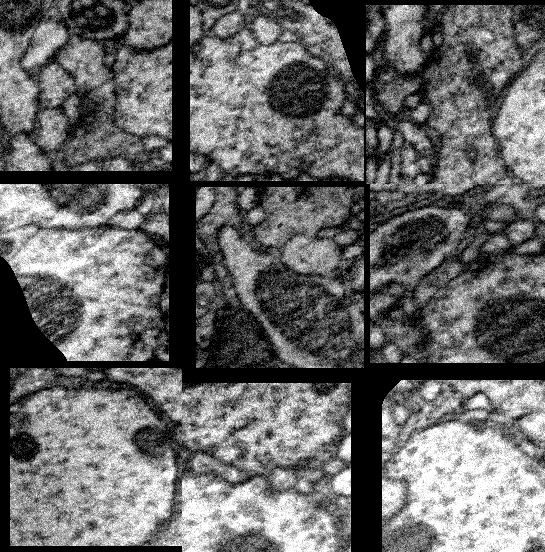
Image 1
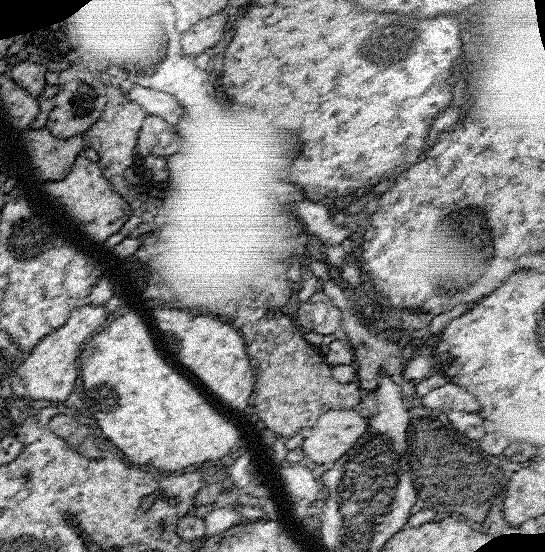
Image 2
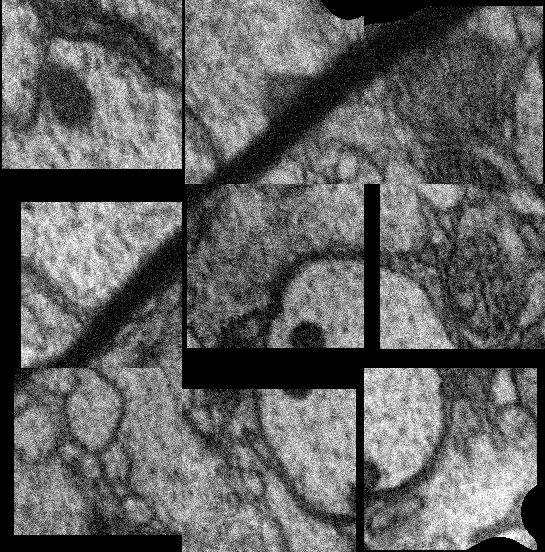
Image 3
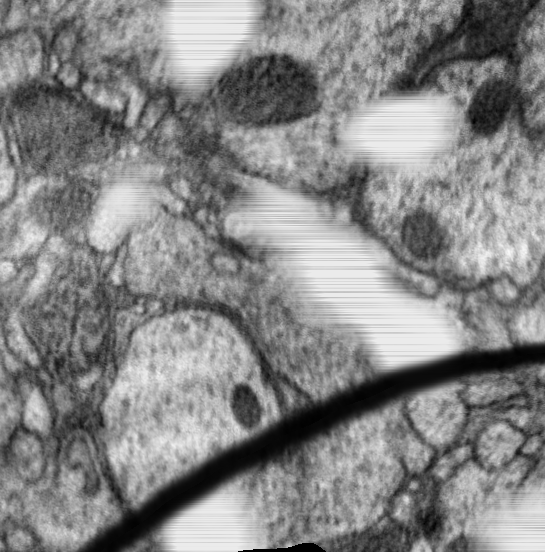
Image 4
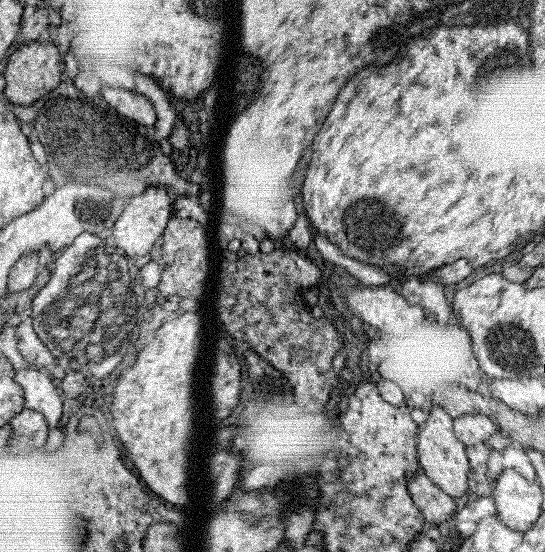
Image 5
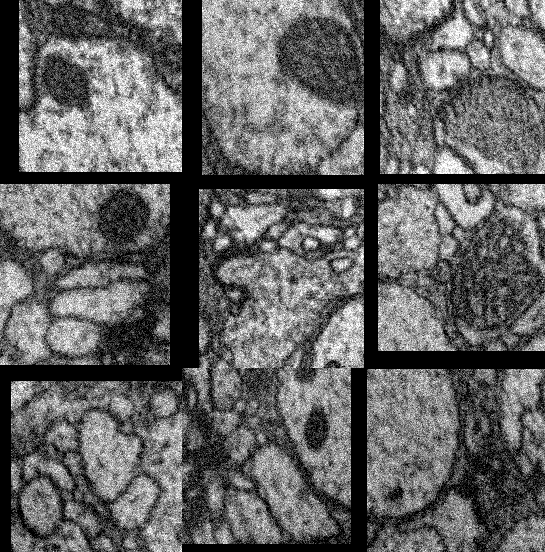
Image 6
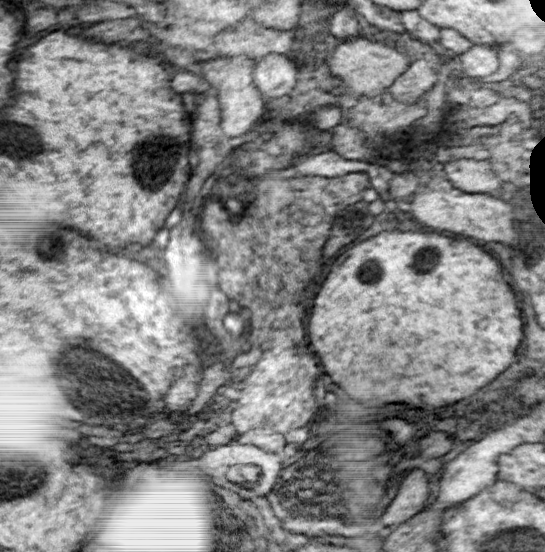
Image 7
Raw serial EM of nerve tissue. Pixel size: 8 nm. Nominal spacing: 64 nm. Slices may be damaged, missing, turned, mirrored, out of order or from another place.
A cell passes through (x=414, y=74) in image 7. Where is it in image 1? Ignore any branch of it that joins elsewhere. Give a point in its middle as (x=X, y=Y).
(x=227, y=27)

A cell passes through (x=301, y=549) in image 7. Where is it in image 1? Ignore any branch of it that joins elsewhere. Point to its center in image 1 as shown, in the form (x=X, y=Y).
(x=394, y=354)

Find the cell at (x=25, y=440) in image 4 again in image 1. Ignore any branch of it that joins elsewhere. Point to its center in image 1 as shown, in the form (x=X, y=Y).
(x=518, y=233)

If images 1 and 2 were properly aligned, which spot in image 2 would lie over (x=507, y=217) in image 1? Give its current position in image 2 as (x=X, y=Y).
(x=196, y=504)

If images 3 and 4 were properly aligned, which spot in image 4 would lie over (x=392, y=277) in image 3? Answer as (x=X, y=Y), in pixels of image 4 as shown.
(x=163, y=321)

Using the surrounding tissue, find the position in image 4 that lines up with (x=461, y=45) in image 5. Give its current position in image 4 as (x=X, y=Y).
(x=460, y=78)

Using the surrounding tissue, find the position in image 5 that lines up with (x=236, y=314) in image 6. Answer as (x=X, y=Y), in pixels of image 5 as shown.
(x=318, y=317)

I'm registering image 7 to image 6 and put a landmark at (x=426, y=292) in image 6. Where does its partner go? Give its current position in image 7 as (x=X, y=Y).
(x=343, y=399)

